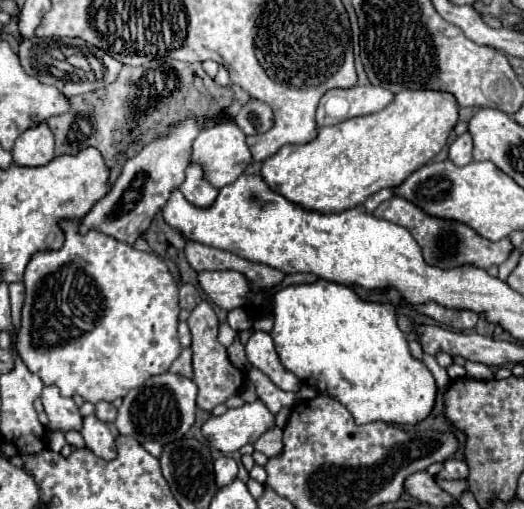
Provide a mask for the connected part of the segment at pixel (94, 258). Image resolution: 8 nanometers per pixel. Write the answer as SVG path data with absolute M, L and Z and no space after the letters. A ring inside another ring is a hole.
M63 221L61 229L65 231L65 245L59 251L35 253L25 269L25 291L27 293L25 293L25 303L23 303L23 323L21 323L21 329L17 331L17 351L19 351L19 357L23 359L23 363L29 367L29 371L39 375L45 385L49 385L49 383L59 385L61 395L65 395L65 397L81 395L89 403L115 401L117 397L125 397L131 389L141 387L149 377L165 373L169 369L169 365L177 359L177 355L181 353L181 343L177 337L177 315L179 315L179 305L177 305L179 295L177 293L179 293L179 289L177 289L175 279L169 273L165 261L159 255L137 251L127 243L109 239L107 235L101 235L99 231L89 231L87 235L79 235L77 225L79 225L79 221Z

